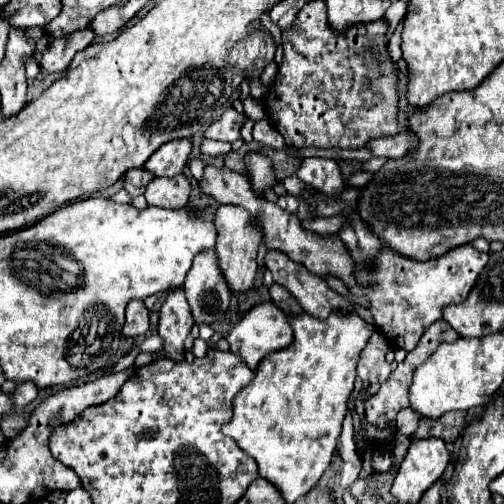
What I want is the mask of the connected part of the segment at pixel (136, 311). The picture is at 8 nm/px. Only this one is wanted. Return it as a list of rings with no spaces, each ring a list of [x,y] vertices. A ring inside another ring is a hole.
[[[132,300],[126,308],[126,324],[122,330],[122,336],[126,338],[136,338],[136,336],[144,336],[148,330],[150,322],[148,322],[148,310],[144,306],[144,302],[140,300]]]

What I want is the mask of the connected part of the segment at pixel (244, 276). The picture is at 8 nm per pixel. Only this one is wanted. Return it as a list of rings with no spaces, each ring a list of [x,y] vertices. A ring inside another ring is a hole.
[[[220,206],[216,210],[216,230],[218,230],[218,242],[216,242],[216,254],[218,254],[218,268],[228,282],[232,294],[240,296],[246,294],[254,286],[256,278],[256,252],[260,246],[260,228],[256,228],[250,220],[248,214],[242,208],[236,206]]]

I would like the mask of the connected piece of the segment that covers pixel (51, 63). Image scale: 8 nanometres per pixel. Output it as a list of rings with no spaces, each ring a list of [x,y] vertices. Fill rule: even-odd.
[[[76,30],[64,38],[52,38],[52,36],[42,36],[36,44],[34,58],[40,64],[42,72],[46,74],[58,74],[64,72],[74,58],[76,52],[84,50],[86,46],[92,44],[96,34],[92,30]]]

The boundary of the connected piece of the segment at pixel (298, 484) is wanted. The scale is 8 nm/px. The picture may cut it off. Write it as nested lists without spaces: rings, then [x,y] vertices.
[[[332,310],[328,320],[300,312],[288,318],[294,330],[294,340],[290,346],[268,354],[256,368],[254,380],[244,386],[232,400],[232,420],[222,426],[222,434],[236,440],[236,444],[256,460],[258,472],[262,478],[270,480],[288,502],[304,496],[324,470],[328,468],[332,454],[338,446],[338,436],[342,430],[342,420],[348,414],[348,398],[354,390],[356,364],[360,352],[366,348],[374,326],[362,320],[354,312]]]

